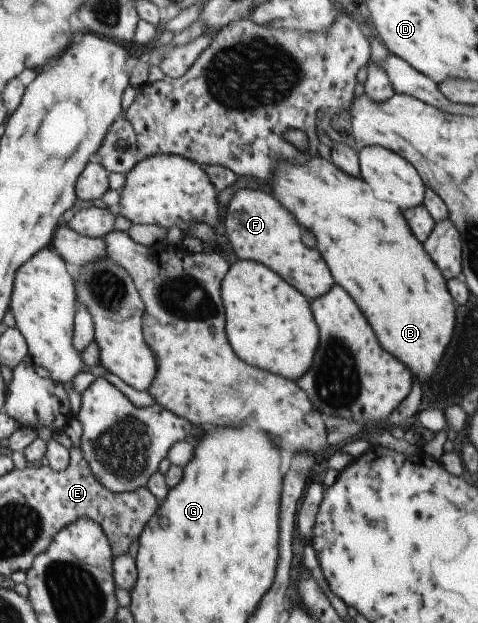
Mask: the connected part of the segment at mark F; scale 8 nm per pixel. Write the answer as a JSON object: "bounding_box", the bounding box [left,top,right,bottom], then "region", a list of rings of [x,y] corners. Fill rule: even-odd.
{"bounding_box":[217,188,333,299],"region":[[[248,188],[237,191],[223,211],[217,230],[228,239],[238,260],[252,260],[265,265],[281,279],[291,283],[301,295],[307,295],[307,299],[325,295],[333,285],[321,255],[301,243],[299,225],[295,223],[293,215],[263,191]]]}

